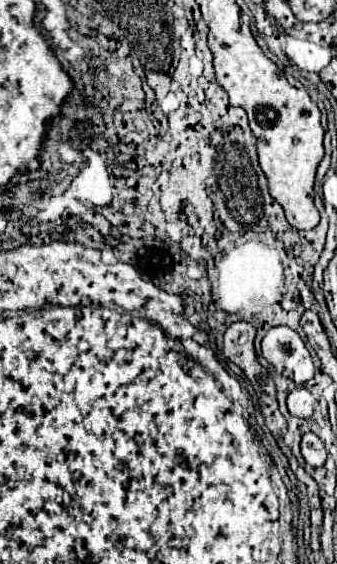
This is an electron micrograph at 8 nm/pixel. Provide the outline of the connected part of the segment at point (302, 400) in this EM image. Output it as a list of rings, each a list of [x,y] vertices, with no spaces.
[[[298,386],[288,394],[288,410],[296,418],[308,418],[312,416],[316,406],[316,398],[310,394],[310,390]]]

